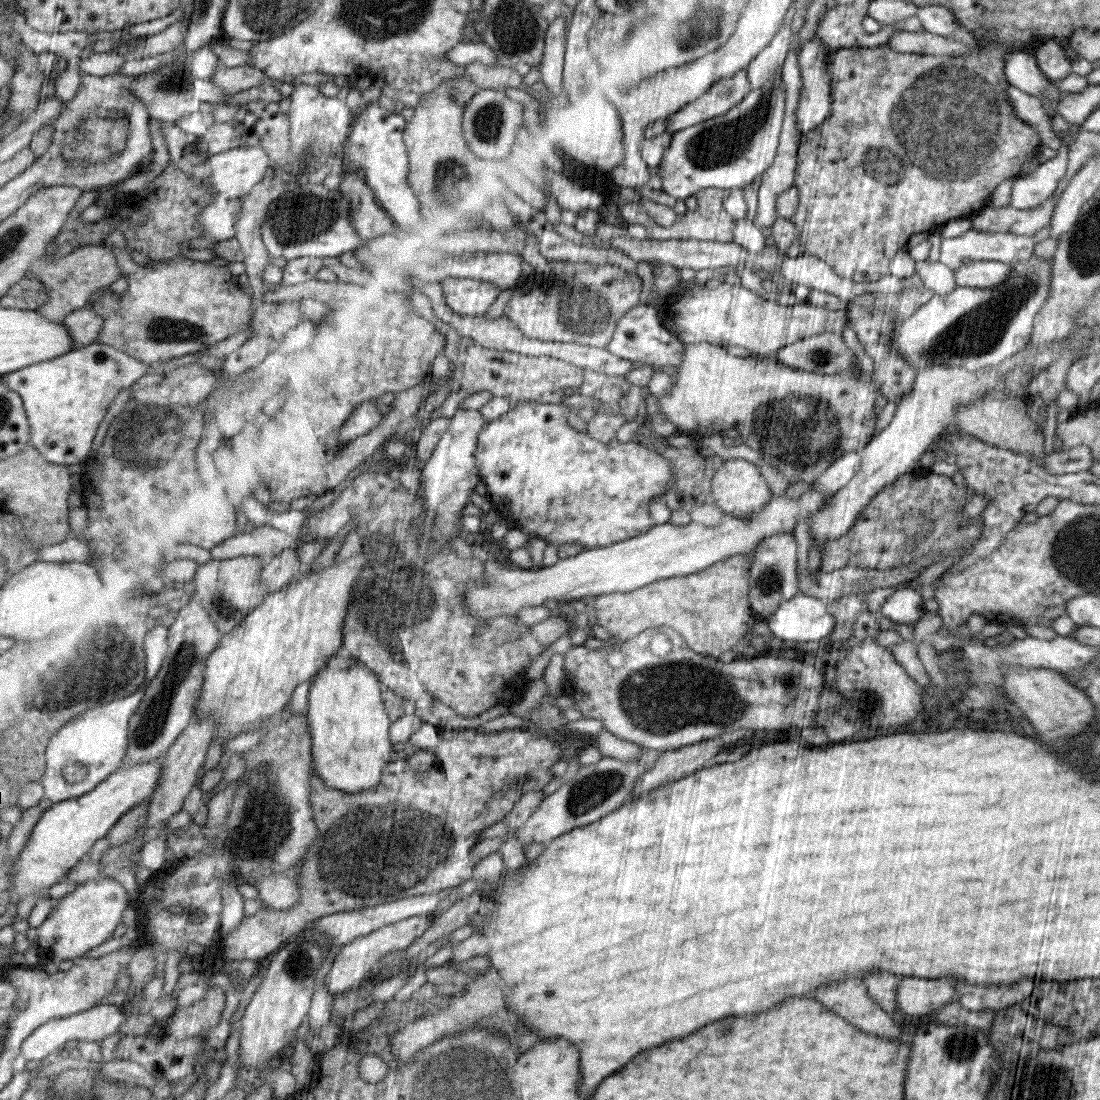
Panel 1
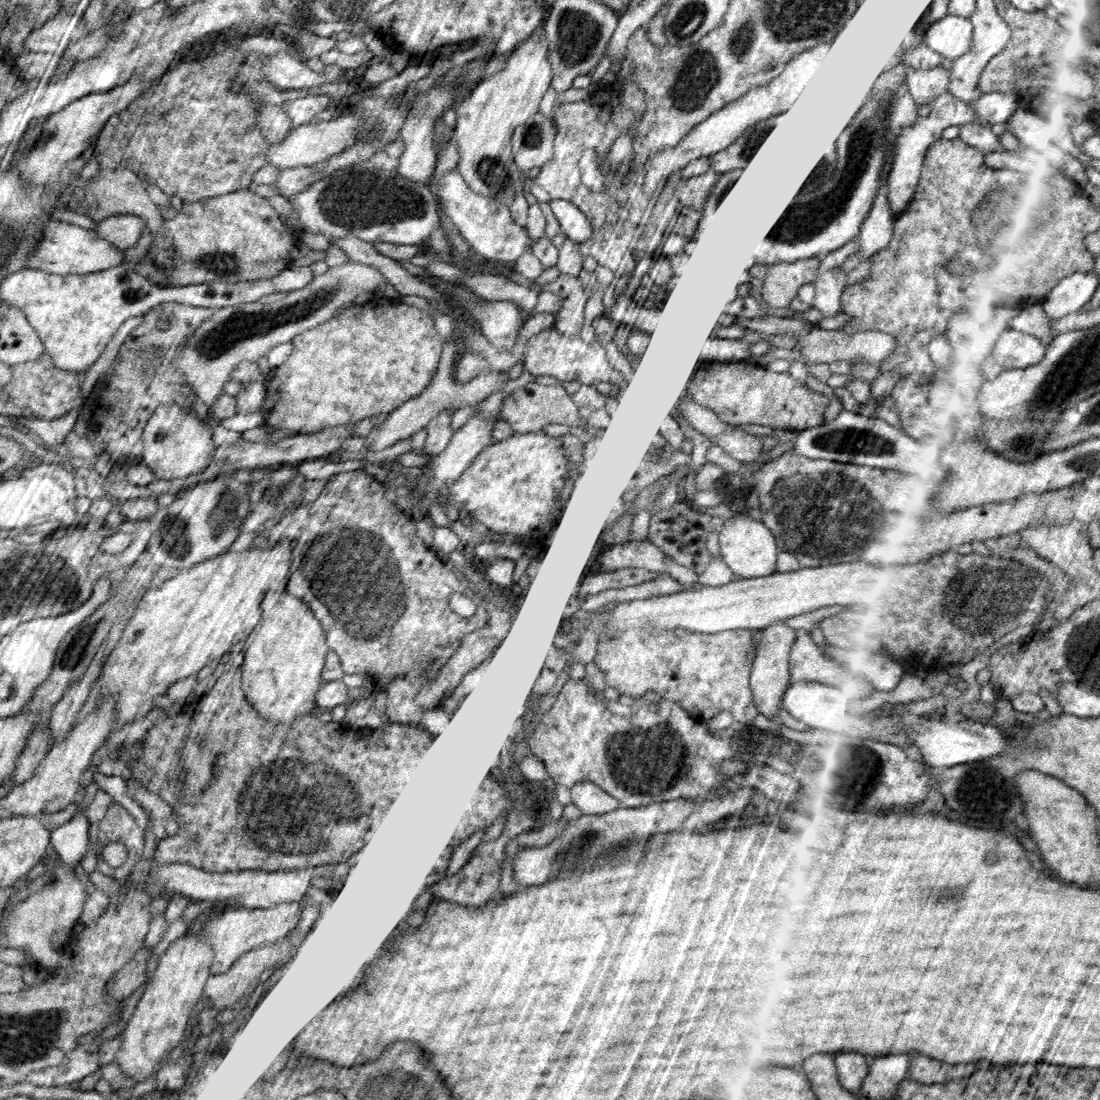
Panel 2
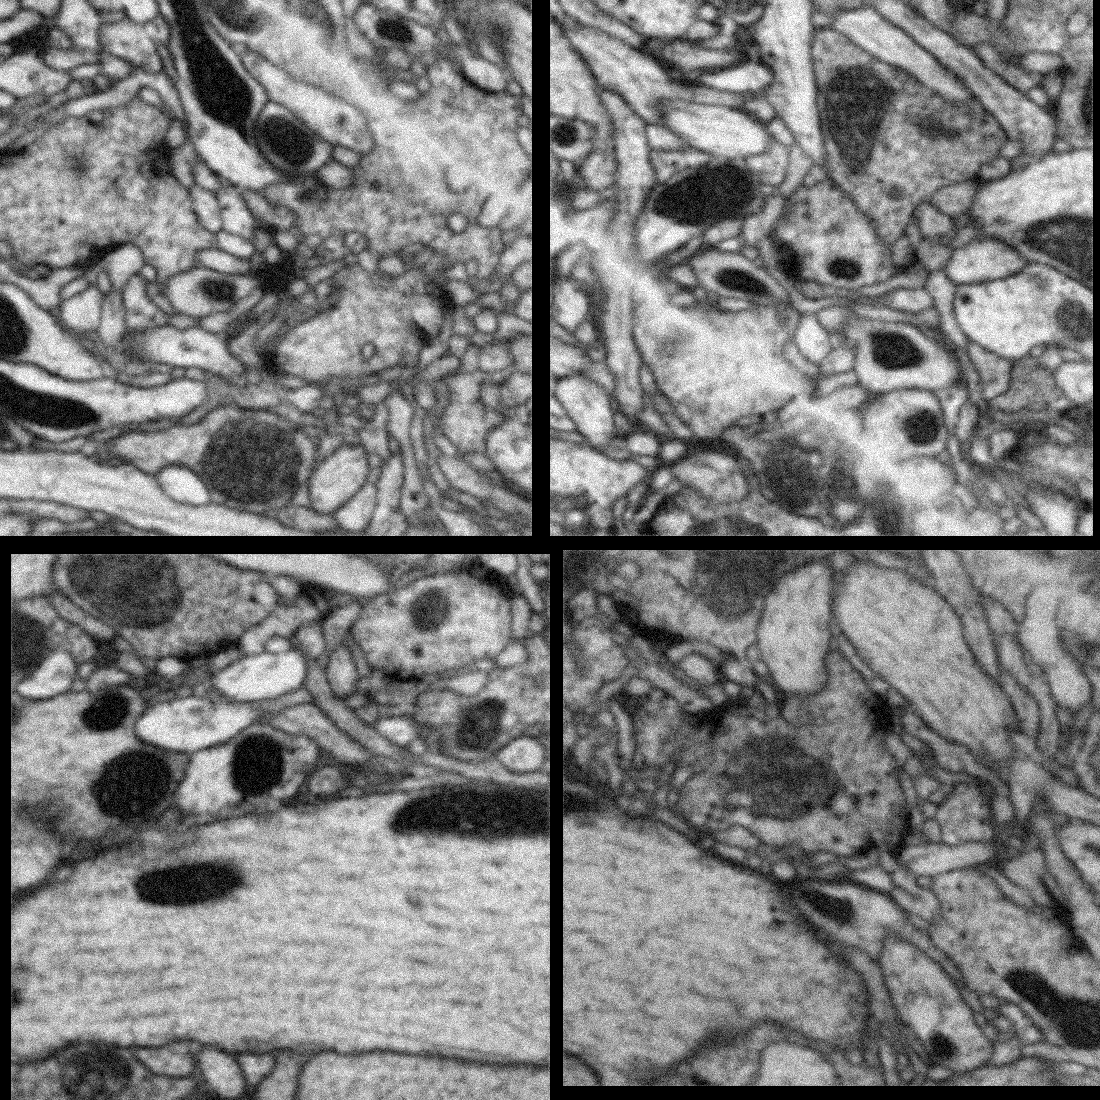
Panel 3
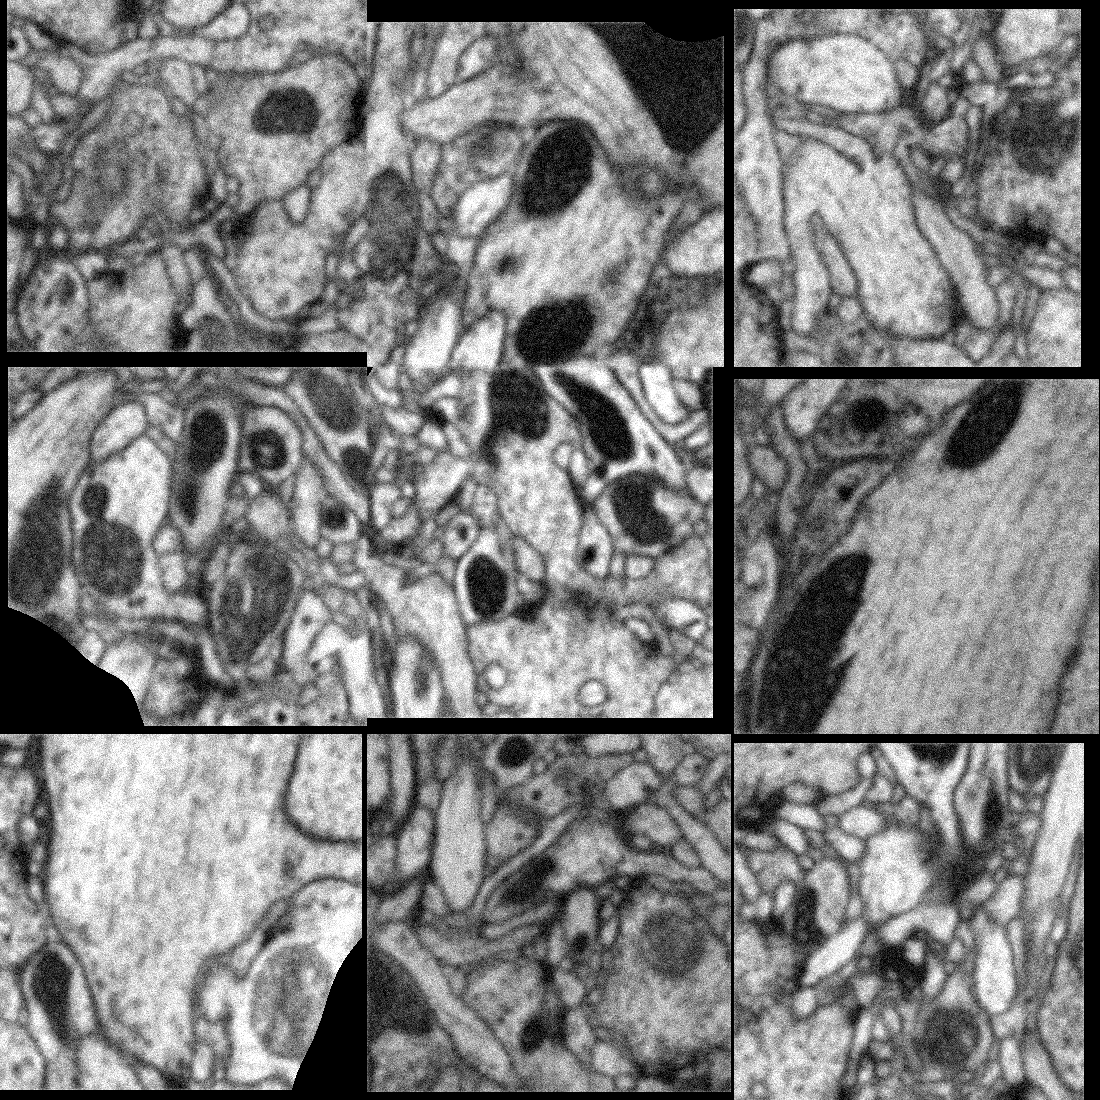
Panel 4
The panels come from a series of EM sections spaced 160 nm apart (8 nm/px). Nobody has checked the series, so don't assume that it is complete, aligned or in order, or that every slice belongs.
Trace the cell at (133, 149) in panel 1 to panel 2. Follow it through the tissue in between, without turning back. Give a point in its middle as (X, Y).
(149, 45)

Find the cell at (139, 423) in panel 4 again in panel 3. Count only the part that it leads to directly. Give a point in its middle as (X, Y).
(986, 260)

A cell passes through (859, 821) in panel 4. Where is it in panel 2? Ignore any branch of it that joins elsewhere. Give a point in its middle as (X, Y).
(1016, 350)

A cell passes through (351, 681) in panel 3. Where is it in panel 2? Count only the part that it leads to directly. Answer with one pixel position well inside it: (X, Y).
(770, 669)

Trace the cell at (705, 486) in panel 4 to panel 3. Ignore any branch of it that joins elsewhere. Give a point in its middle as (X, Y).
(237, 220)

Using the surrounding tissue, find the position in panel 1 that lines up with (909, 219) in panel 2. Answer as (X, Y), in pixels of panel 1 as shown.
(842, 127)

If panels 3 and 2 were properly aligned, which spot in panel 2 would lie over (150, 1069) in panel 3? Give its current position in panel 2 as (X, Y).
(959, 1077)

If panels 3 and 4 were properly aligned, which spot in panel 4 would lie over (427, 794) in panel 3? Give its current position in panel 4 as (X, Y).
(816, 578)

